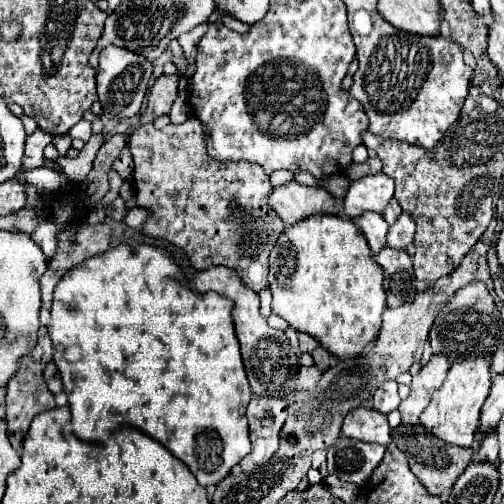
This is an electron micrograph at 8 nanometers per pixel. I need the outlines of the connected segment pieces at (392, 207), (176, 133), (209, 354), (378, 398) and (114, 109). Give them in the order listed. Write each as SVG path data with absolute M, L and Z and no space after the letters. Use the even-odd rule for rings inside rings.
M390 199L390 203L386 205L386 209L384 209L384 213L382 213L382 217L392 225L396 219L398 219L398 215L402 213L402 209L400 209L400 205L398 205L398 201L396 199Z
M186 121L180 125L169 124L162 129L156 129L154 125L146 123L132 133L128 147L134 159L132 185L136 205L148 211L148 219L142 225L140 233L164 239L180 247L188 255L190 265L198 271L208 269L210 265L224 265L228 269L234 269L248 289L256 293L266 289L268 255L278 237L286 231L286 223L268 205L268 195L274 187L270 185L270 179L264 173L264 169L248 161L222 163L218 159L212 159L206 151L206 139L200 121Z
M118 245L114 249L108 249L104 255L92 257L92 259L80 263L80 267L74 267L72 271L68 271L68 275L64 275L64 279L60 279L60 283L54 289L54 303L52 303L48 331L50 331L52 343L54 343L54 363L60 373L64 393L68 395L74 435L80 441L104 443L104 439L112 433L112 429L122 427L122 425L136 427L142 433L160 441L166 449L170 449L172 455L176 455L180 461L184 461L200 485L206 487L206 485L216 485L218 481L222 481L230 473L230 469L242 457L246 457L252 449L250 439L248 439L248 419L246 419L246 407L252 397L252 389L246 379L246 371L242 365L240 347L238 347L238 339L234 333L234 323L232 323L230 313L232 313L232 303L228 299L224 299L220 293L208 291L202 295L198 291L190 291L186 287L186 283L182 281L182 273L180 273L178 265L160 247L138 245L136 251L132 251L128 245ZM68 345L78 345L82 349L82 357L74 363L66 361L66 357L64 357L64 349Z
M384 381L378 385L378 389L372 395L372 407L380 413L390 413L400 405L400 395L398 395L398 383L396 381Z
M108 45L100 53L100 65L96 73L96 89L98 89L98 101L102 105L102 115L106 119L128 119L138 115L144 93L150 83L150 75L152 75L152 63L148 63L148 59L132 51Z

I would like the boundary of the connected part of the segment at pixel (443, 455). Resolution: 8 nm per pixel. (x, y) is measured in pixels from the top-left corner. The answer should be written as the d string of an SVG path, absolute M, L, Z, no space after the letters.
M400 423L400 427L396 427L392 431L392 441L396 443L398 449L402 449L402 429L414 429L414 431L408 431L408 435L404 435L404 445L408 443L408 451L406 451L406 457L408 457L408 465L412 469L412 473L424 483L424 487L432 493L432 495L442 495L446 489L450 489L456 479L464 473L464 469L468 467L468 463L472 461L472 449L470 447L456 447L456 445L450 445L450 443L444 443L440 439L436 439L434 435L422 431L424 427L420 423L416 425L408 425L408 423Z

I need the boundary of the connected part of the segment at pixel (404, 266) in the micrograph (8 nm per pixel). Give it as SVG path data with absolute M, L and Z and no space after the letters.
M384 247L374 255L374 261L384 269L384 291L388 295L388 307L400 307L414 301L414 271L412 259L404 249Z

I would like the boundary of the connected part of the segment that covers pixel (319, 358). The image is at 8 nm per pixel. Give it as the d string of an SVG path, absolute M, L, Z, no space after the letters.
M316 347L312 351L312 359L314 359L314 365L320 369L320 371L326 371L330 367L330 353L324 349L324 347Z

